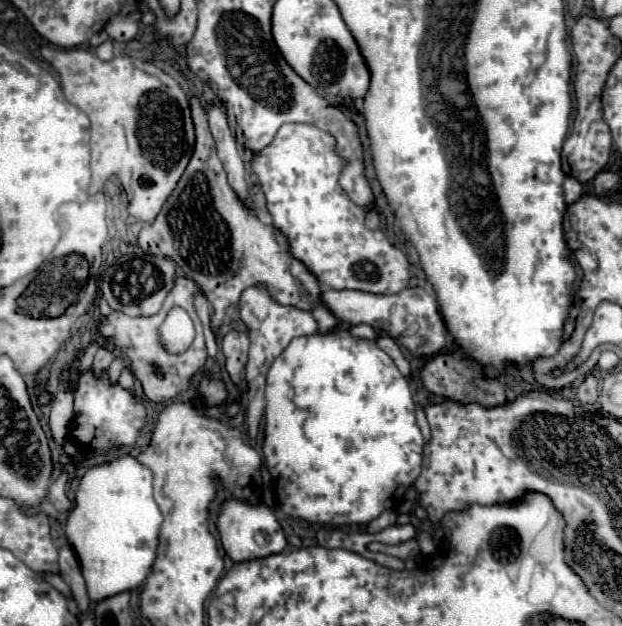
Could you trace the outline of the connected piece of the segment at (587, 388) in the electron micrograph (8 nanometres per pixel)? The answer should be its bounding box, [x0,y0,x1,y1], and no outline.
[576,375,598,403]

